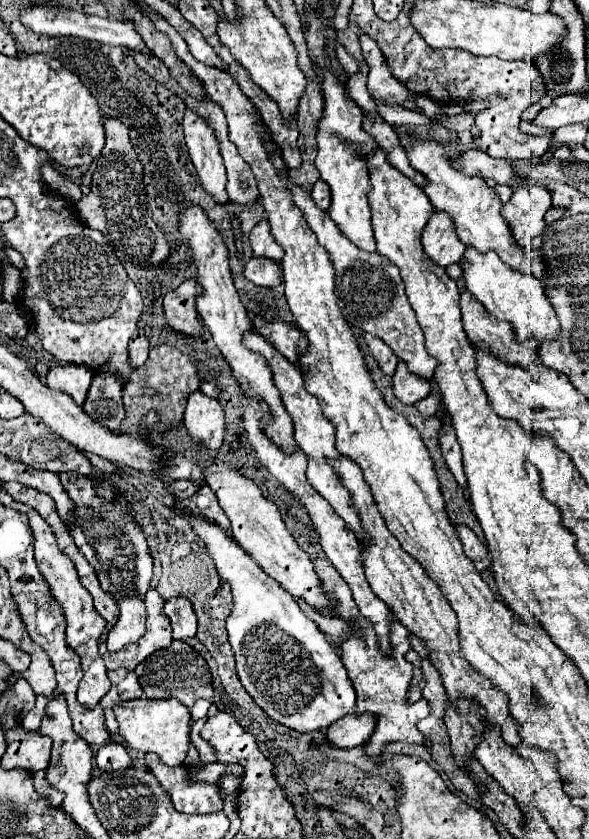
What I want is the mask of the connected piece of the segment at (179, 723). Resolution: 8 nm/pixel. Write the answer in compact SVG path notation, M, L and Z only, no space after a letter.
M131 699L115 705L115 719L119 721L117 735L131 747L143 753L157 753L167 765L183 765L189 747L189 709L177 699Z

